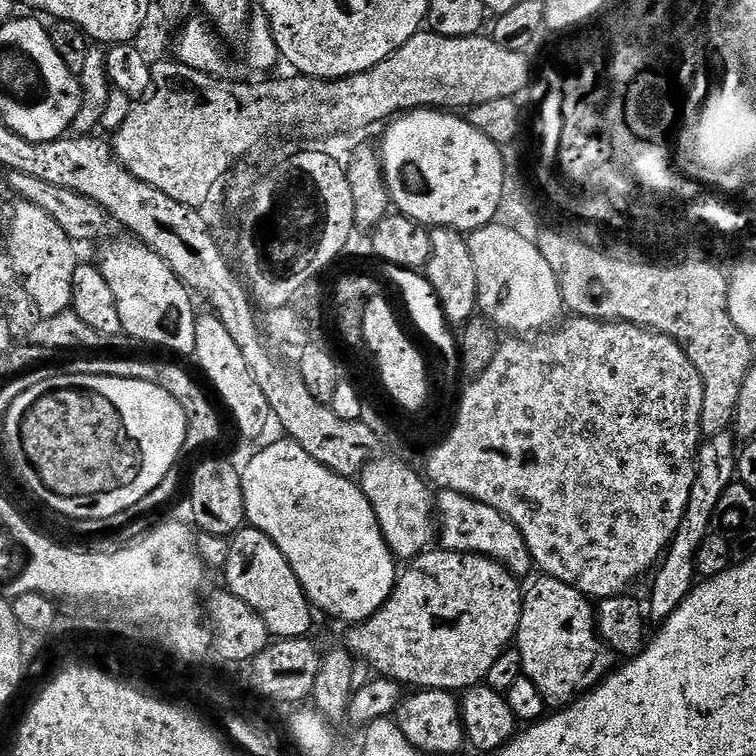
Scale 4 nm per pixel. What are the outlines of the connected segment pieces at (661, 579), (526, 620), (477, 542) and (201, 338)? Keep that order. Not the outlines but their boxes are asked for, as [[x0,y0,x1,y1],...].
[[649,432,738,624],[514,576,614,706],[434,490,533,578],[194,314,272,441]]

